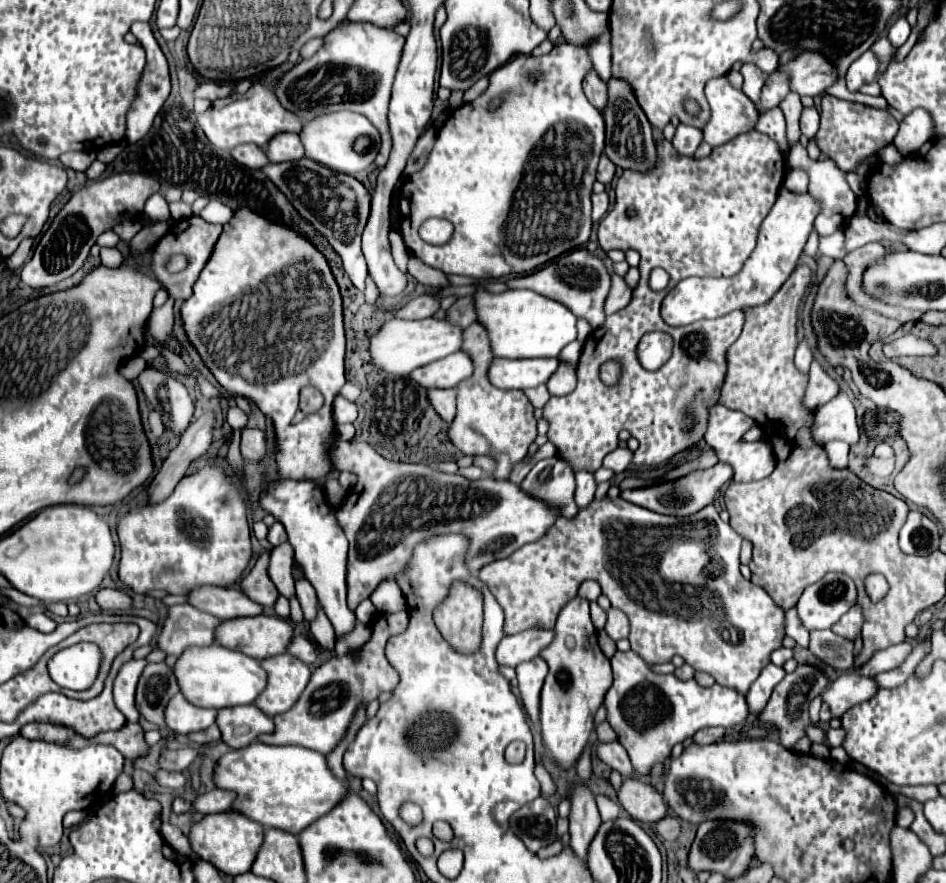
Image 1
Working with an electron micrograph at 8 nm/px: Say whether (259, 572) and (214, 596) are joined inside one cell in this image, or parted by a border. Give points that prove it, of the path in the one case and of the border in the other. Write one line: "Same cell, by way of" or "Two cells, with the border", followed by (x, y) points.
Two cells, with the border (241, 588), (241, 590), (245, 594), (247, 594), (247, 596), (250, 599), (252, 599), (252, 601), (259, 603), (260, 605), (262, 605), (263, 608)

